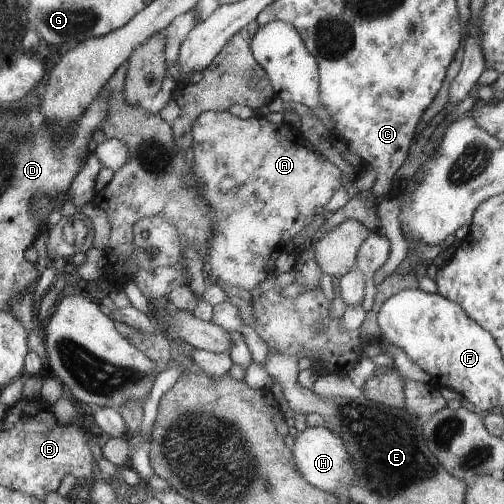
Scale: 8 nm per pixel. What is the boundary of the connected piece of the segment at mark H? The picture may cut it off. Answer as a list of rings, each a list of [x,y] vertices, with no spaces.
[[[306,427],[301,433],[295,434],[291,447],[293,460],[296,462],[296,469],[299,470],[304,480],[321,488],[326,492],[337,492],[339,488],[349,486],[349,482],[355,480],[355,468],[349,457],[348,449],[339,436],[325,430],[325,427]]]

